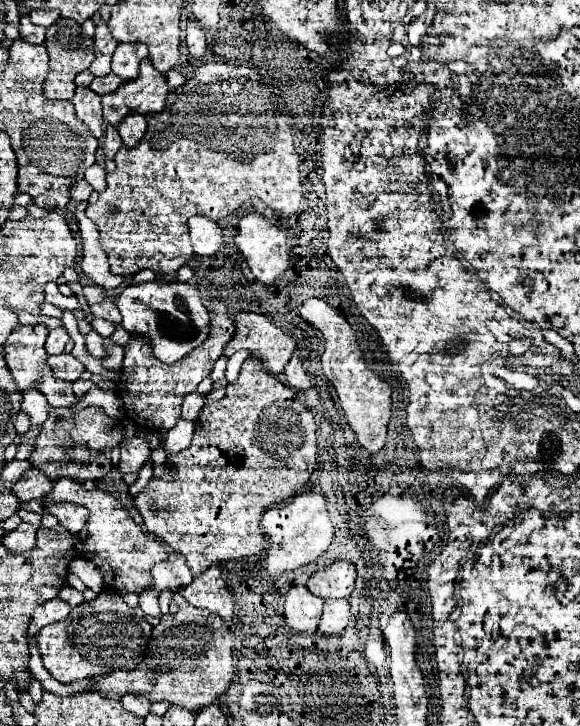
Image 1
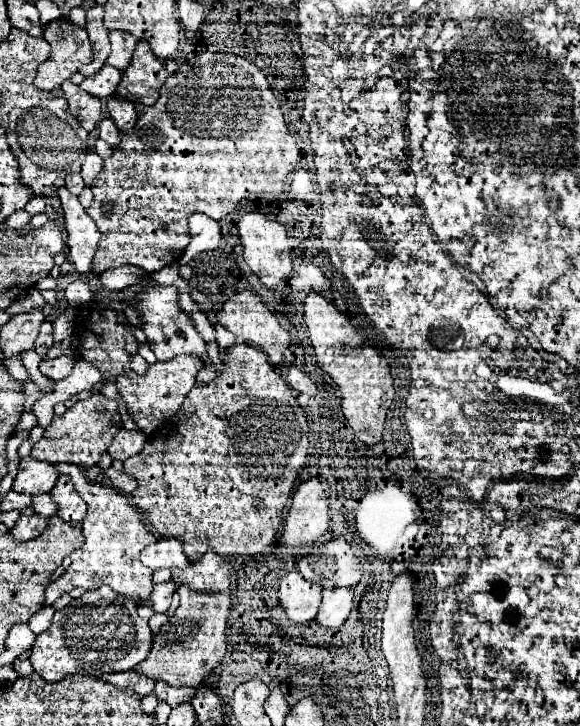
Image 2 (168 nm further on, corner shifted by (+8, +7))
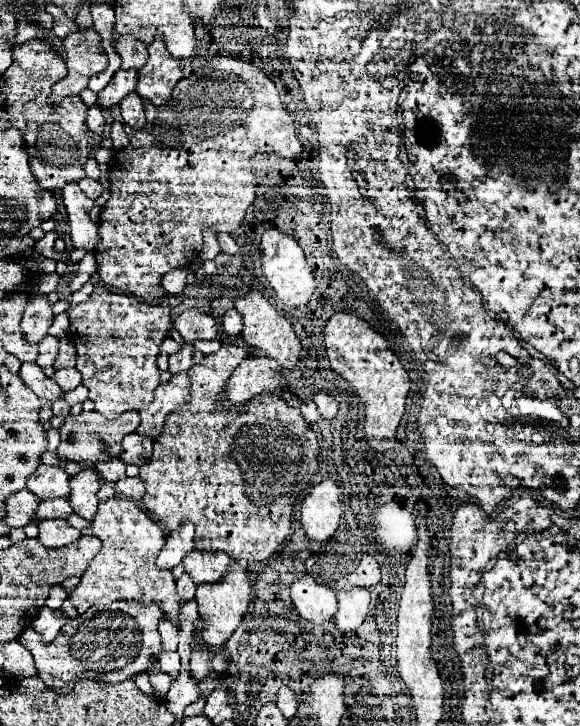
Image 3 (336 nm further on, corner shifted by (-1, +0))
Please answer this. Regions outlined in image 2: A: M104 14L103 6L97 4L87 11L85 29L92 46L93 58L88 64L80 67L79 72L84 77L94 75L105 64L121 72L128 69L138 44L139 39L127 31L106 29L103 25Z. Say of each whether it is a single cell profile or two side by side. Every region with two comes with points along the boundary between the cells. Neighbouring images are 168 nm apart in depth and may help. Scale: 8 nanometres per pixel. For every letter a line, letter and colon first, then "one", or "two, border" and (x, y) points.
A: two, border (110, 31), (108, 34), (110, 51), (105, 60), (106, 63)

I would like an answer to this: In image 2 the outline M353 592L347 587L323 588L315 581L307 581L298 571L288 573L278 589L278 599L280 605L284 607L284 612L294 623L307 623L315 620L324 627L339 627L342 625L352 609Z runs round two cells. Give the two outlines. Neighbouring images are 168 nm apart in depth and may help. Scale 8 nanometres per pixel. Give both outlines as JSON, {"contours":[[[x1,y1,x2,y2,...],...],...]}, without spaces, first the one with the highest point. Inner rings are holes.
{"contours":[[[298,571,288,573,278,589,280,605,294,623,307,623,316,618,321,605,323,587,315,581,307,581]],[[347,587,323,588,322,599,315,621,324,627,339,627,352,609,353,592]]]}

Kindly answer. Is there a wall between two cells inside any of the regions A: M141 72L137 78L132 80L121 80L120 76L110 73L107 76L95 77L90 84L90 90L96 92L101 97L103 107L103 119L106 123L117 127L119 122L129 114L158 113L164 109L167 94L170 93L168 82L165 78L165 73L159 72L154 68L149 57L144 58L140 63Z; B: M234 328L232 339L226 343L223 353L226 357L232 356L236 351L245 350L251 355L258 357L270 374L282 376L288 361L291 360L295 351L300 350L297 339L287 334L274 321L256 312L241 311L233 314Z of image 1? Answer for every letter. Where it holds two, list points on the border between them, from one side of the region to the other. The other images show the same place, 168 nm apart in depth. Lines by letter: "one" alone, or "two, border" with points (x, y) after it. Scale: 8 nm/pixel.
A: two, border (125, 81), (114, 91), (106, 93), (101, 97)
B: one

